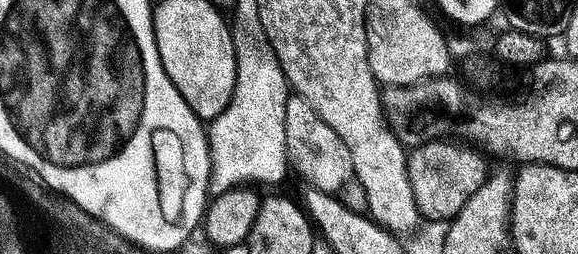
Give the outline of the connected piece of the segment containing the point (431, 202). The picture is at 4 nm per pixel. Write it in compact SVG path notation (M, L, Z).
M444 139L427 142L424 146L414 147L408 153L410 188L413 190L420 217L424 221L444 224L453 222L464 210L465 204L481 190L491 172L482 151L471 146L459 148L450 142Z

